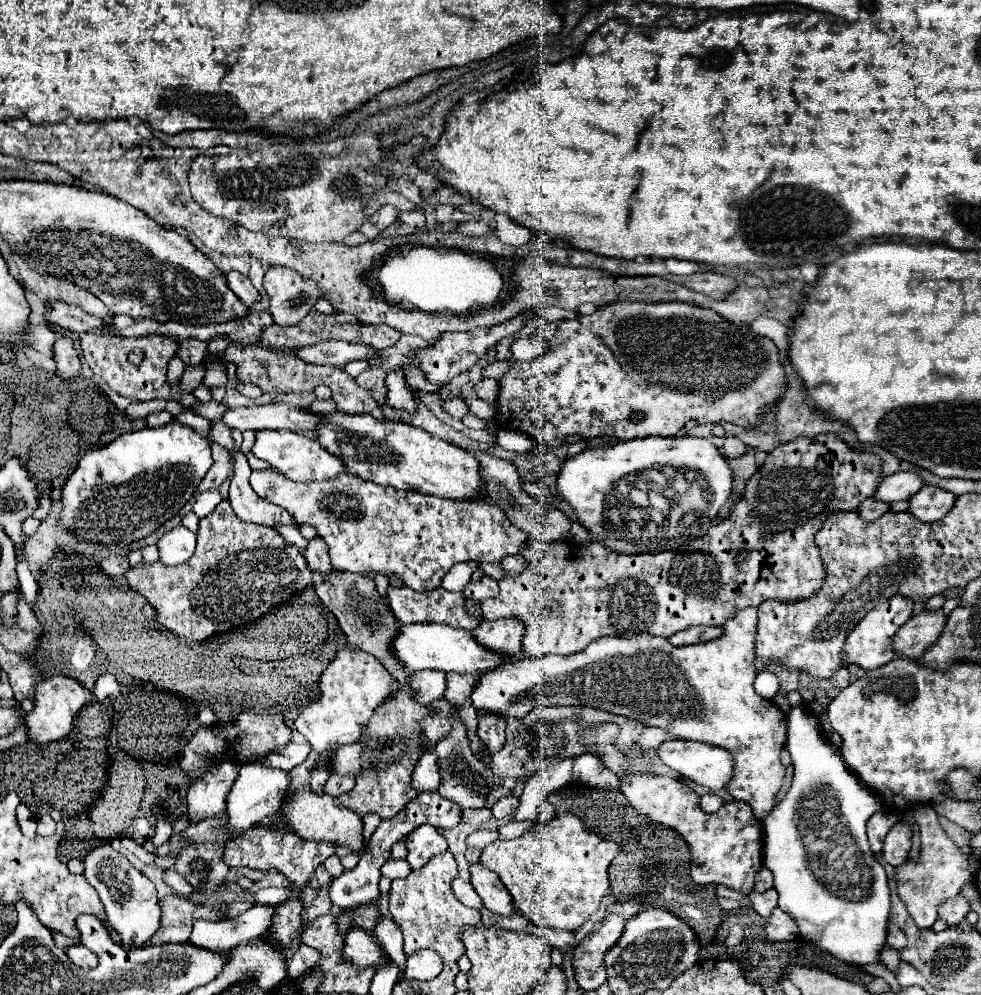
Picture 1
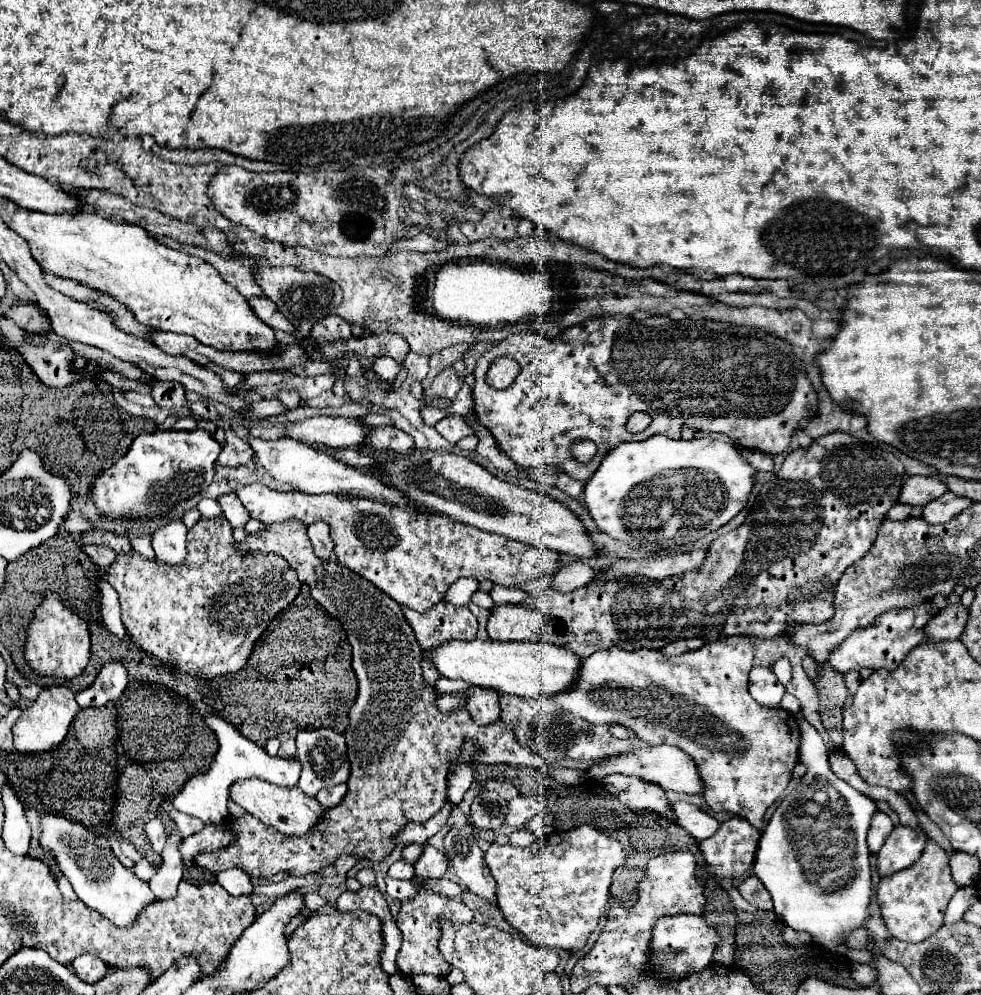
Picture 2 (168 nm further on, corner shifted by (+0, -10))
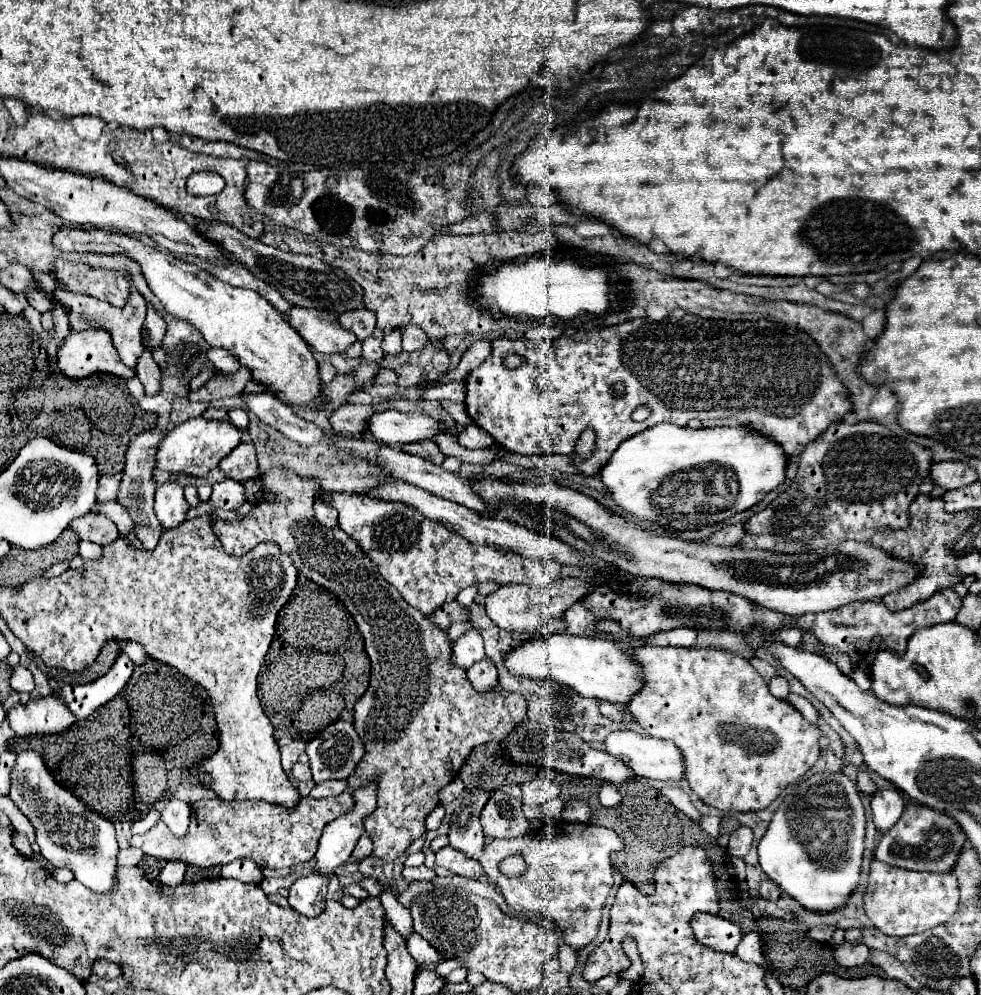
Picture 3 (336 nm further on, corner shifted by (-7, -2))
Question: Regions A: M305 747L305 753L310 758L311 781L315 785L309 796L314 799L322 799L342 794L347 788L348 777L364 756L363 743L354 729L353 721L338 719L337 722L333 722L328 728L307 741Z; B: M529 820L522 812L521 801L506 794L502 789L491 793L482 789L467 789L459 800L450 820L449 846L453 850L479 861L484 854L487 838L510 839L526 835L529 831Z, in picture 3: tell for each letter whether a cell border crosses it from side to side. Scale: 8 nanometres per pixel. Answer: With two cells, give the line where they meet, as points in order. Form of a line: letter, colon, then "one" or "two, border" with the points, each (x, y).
A: two, border (346, 780), (328, 779), (315, 785)
B: two, border (489, 792), (479, 814), (482, 831), (487, 837)

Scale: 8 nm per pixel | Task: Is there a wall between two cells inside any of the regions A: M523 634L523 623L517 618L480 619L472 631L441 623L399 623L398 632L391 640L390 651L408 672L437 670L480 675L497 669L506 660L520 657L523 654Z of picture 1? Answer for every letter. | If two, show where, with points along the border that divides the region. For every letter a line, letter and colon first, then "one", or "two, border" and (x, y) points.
A: two, border (472, 631), (472, 637), (476, 641), (491, 651), (501, 653), (507, 659)

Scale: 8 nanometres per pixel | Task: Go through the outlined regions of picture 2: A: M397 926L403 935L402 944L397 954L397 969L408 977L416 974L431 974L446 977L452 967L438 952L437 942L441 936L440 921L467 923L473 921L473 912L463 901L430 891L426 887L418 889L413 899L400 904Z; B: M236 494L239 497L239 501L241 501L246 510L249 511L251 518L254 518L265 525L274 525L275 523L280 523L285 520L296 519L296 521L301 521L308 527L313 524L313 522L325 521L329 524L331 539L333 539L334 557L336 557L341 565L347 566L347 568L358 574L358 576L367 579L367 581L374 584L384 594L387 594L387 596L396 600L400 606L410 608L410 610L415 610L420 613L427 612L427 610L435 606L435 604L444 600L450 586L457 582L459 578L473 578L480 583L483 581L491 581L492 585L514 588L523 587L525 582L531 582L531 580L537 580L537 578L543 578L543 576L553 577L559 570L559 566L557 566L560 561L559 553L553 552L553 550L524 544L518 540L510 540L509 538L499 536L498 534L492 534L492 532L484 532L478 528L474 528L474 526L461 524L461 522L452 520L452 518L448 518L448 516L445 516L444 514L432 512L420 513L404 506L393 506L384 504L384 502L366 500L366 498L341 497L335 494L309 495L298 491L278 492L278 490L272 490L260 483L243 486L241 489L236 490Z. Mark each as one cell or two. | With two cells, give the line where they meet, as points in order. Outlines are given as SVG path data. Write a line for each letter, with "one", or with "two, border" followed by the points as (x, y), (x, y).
A: one
B: one

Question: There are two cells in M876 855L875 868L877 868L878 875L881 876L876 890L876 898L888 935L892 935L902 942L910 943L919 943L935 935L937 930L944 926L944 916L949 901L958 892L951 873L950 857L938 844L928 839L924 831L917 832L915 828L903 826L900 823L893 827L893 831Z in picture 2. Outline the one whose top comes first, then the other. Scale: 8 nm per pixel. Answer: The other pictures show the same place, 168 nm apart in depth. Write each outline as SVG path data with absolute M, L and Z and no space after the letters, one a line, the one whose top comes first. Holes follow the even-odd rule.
M900 823L898 826L895 825L889 837L886 838L883 846L876 852L877 863L875 864L875 868L877 868L876 871L878 875L881 877L889 877L913 866L913 863L918 862L919 857L923 855L927 842L928 836L925 835L924 831L917 832L915 828L903 826Z
M928 839L923 855L913 866L880 879L876 898L888 935L902 942L919 943L944 926L949 901L958 889L952 877L950 857L933 840Z

